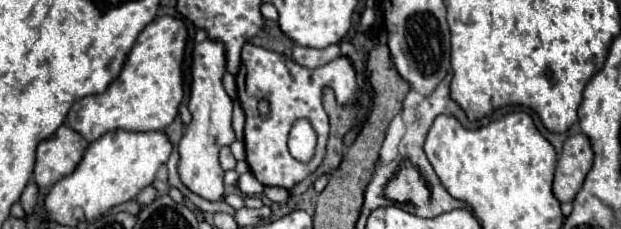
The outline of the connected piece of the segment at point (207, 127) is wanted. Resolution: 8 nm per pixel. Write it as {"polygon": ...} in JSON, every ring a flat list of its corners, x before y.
{"polygon":[[203,40,195,44,193,50,193,68,191,68,191,96,189,96,189,112,193,114,191,124,187,126,181,142,179,142,179,178,181,182,201,198,209,202,217,202,223,198,223,168,219,166,217,154,219,148,231,144,235,140,235,132,231,128,231,108,233,102,223,88,223,76,227,74,227,50,219,40]]}

